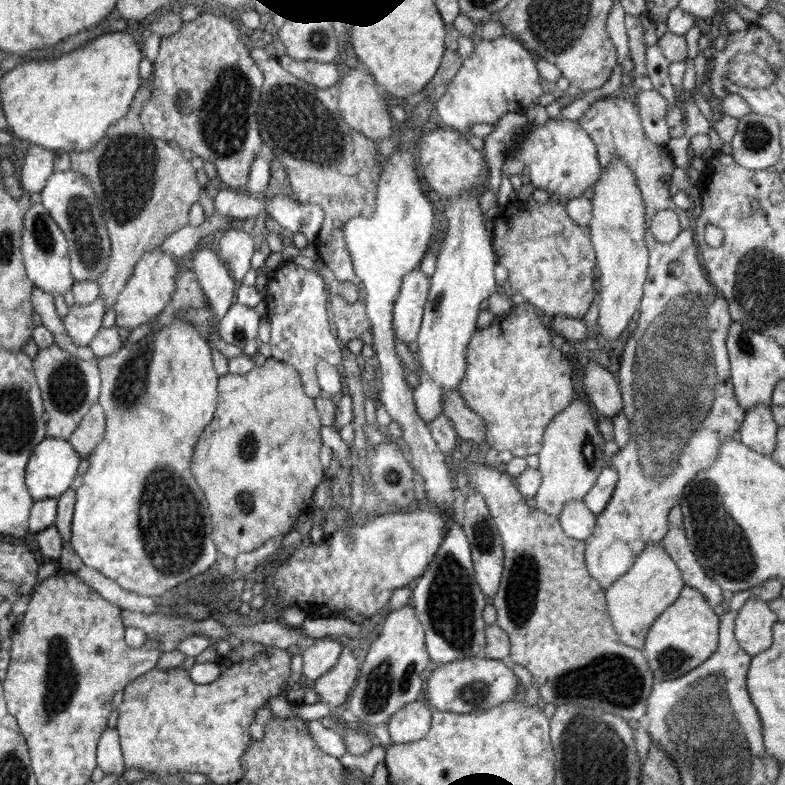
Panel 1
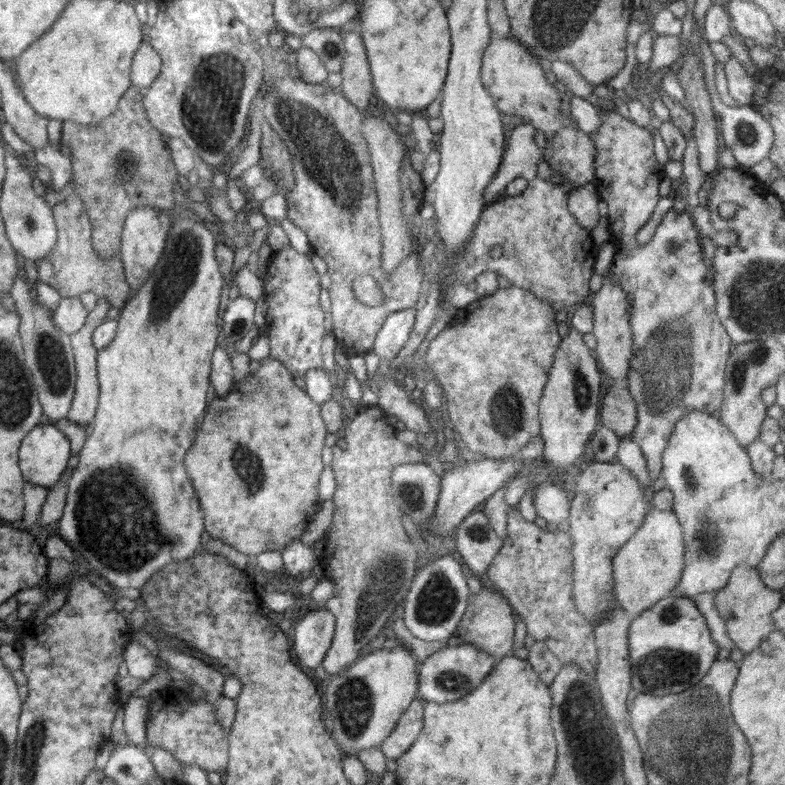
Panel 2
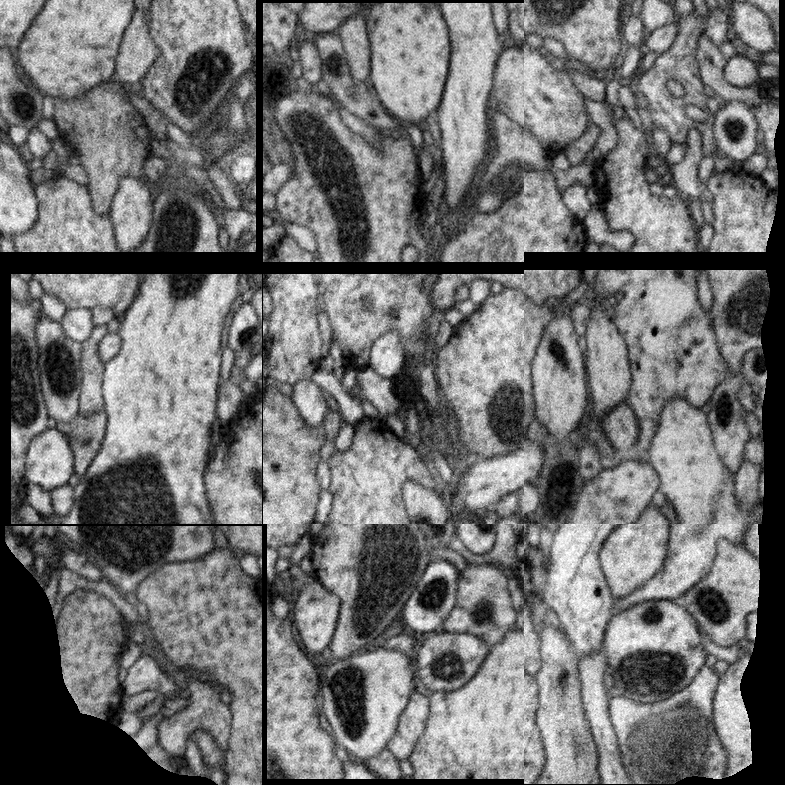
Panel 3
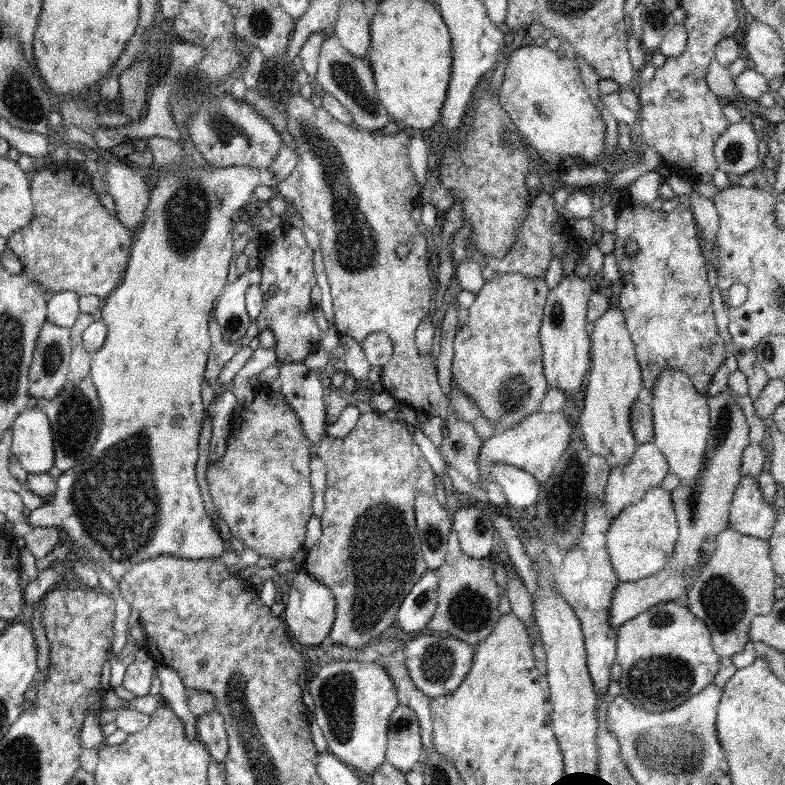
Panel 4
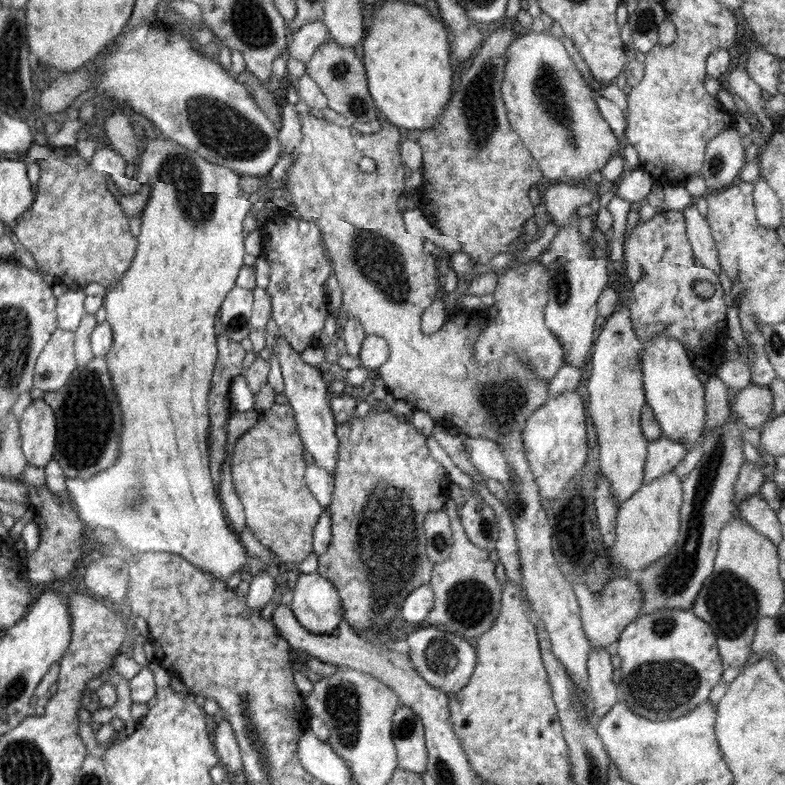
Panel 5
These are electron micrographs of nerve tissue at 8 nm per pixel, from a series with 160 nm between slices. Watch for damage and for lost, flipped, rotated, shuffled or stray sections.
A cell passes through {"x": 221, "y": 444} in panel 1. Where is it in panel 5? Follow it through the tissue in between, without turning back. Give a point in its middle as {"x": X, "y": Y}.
{"x": 269, "y": 470}

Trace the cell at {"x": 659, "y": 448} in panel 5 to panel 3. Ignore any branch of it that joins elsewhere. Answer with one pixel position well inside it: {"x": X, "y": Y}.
{"x": 608, "y": 507}

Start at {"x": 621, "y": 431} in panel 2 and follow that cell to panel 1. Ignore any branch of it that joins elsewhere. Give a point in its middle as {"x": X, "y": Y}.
{"x": 600, "y": 386}

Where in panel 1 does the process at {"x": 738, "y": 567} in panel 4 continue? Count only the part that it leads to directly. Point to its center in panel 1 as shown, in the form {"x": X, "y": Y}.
{"x": 754, "y": 625}

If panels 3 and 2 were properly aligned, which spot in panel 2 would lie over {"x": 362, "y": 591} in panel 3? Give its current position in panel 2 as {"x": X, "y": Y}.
{"x": 358, "y": 597}

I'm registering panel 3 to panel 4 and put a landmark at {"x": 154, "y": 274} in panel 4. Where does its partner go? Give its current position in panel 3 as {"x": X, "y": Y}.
{"x": 165, "y": 286}

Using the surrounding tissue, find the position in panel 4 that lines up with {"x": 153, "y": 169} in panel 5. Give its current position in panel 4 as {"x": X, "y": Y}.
{"x": 162, "y": 170}

